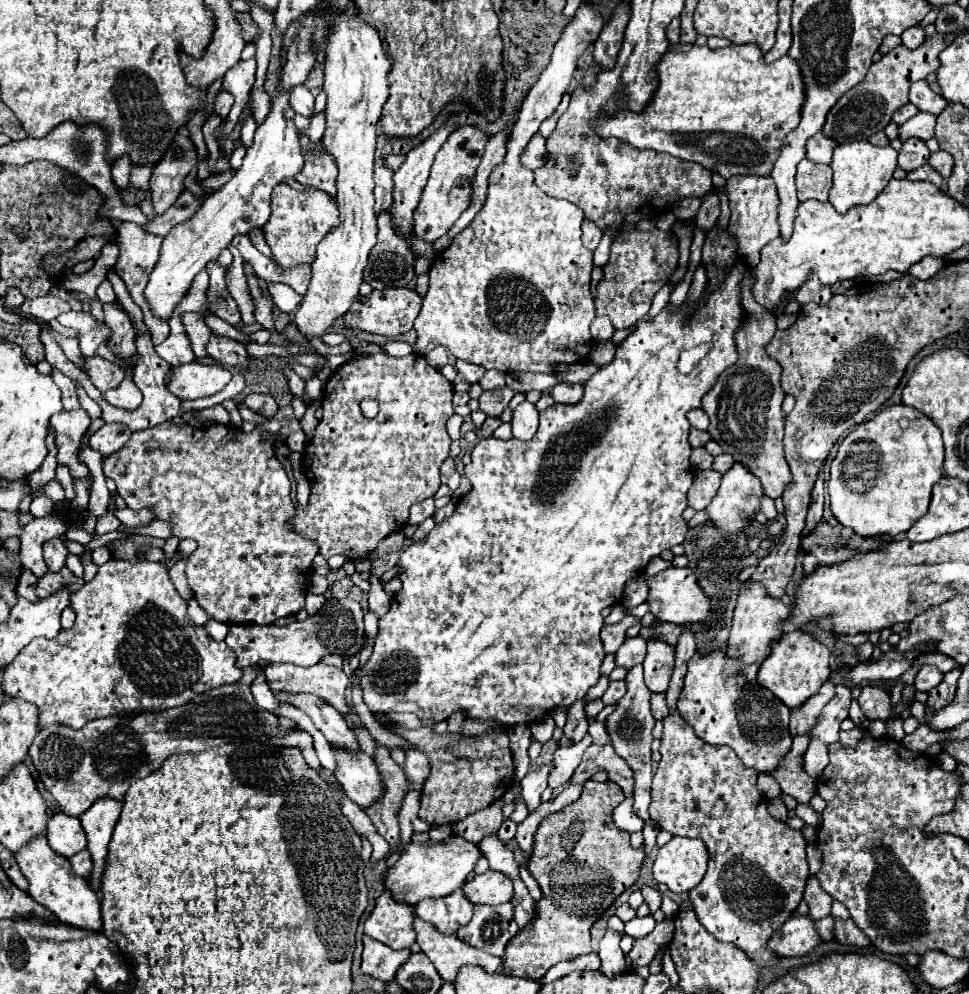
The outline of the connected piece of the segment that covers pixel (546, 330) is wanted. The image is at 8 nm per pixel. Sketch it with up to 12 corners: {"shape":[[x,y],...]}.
{"shape":[[600,14],[522,104],[486,204],[434,258],[414,352],[506,374],[588,360],[584,214],[520,156]]}

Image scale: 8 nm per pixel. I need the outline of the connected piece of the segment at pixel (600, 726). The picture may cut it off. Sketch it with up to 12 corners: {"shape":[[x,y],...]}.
{"shape":[[590,722],[594,742],[570,782],[582,784],[608,772],[632,796],[632,770],[612,750],[604,722]]}

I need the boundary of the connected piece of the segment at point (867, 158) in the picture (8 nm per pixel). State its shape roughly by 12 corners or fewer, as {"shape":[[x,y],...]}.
{"shape":[[868,140],[834,150],[830,204],[872,202],[890,182],[898,152]]}

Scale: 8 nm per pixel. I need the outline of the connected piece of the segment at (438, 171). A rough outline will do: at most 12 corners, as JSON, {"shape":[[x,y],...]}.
{"shape":[[454,130],[414,212],[424,242],[468,208],[488,136]]}

